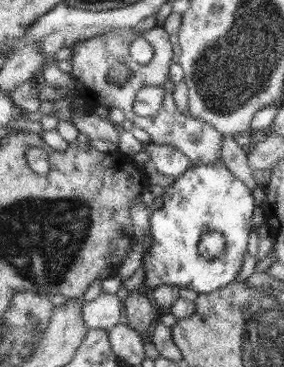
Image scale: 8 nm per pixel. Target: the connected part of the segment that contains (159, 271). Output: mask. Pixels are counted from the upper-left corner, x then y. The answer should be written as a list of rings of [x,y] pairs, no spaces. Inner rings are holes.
[[[222,160],[216,163],[192,165],[180,178],[167,185],[163,194],[162,207],[152,208],[151,235],[152,246],[142,258],[146,273],[145,288],[156,288],[159,285],[171,285],[178,288],[191,288],[197,293],[211,293],[236,281],[244,256],[248,254],[248,238],[251,232],[251,218],[256,200],[252,191],[230,172]],[[206,232],[220,232],[226,238],[226,247],[220,255],[204,257],[198,249],[200,236]]]

